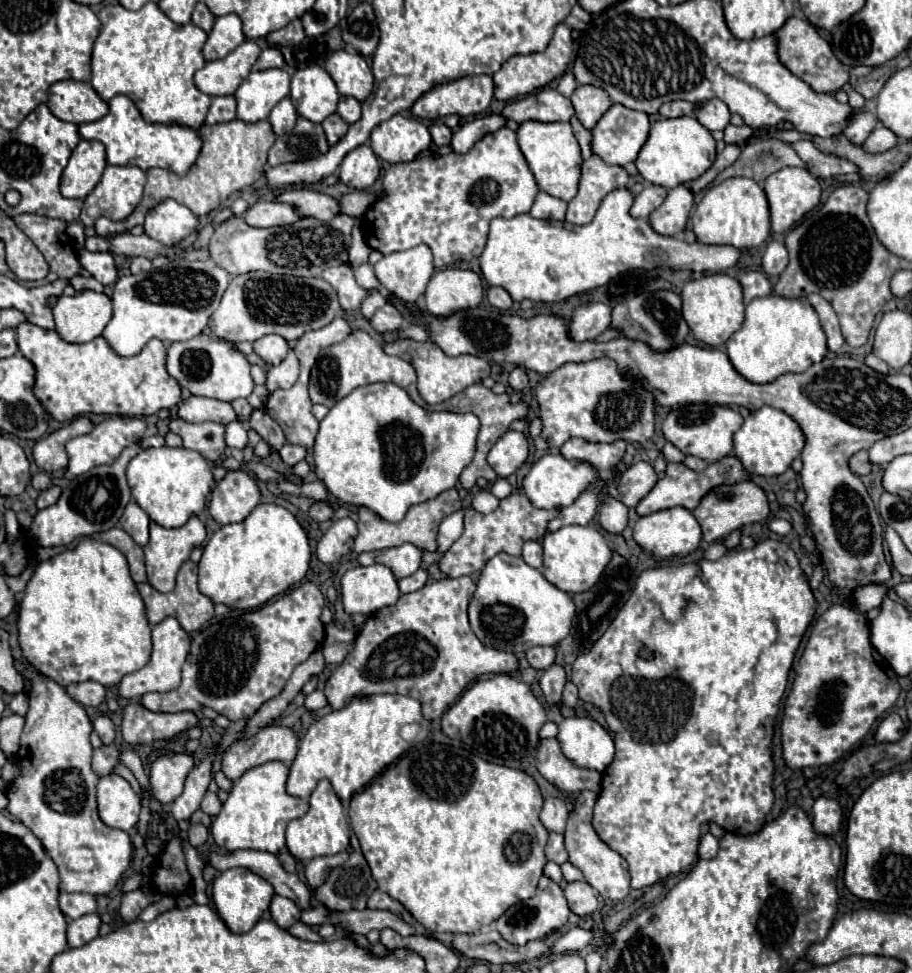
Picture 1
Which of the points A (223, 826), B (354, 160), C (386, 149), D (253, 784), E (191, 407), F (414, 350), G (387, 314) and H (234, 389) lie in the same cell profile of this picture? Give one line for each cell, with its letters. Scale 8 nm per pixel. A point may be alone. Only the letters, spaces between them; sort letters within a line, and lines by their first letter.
A D
B
C
E
F
G
H

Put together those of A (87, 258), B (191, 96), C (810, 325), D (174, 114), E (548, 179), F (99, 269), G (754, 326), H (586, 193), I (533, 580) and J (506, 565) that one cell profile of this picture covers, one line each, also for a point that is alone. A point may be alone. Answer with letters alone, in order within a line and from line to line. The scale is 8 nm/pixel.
A F
B D
C G
E
H
I J

